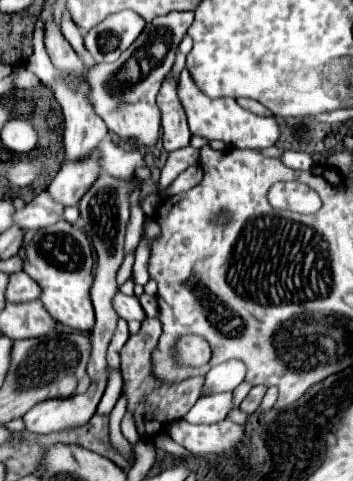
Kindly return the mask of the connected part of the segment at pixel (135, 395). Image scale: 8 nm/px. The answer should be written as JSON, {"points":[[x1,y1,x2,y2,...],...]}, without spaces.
{"points":[[144,319,138,335,132,335,124,345,120,357,120,373,124,377,124,393,128,399,128,411,148,411,148,427,164,427,172,419,182,419,186,411,198,401,200,389,204,385,204,377,190,377,180,383,164,385,152,373,152,349,156,349,162,333,162,325,158,319]]}

